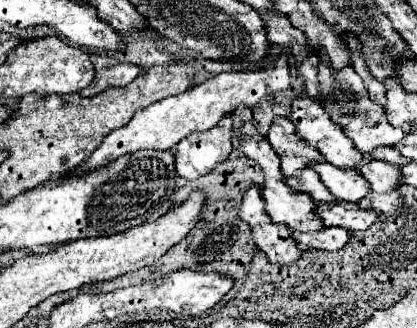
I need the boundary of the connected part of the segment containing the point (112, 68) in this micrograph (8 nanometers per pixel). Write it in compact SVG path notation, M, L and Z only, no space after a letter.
M94 55L94 65L96 65L96 79L92 85L94 93L100 93L108 87L126 87L130 81L140 75L140 67L128 61L116 61L112 57L102 57Z

